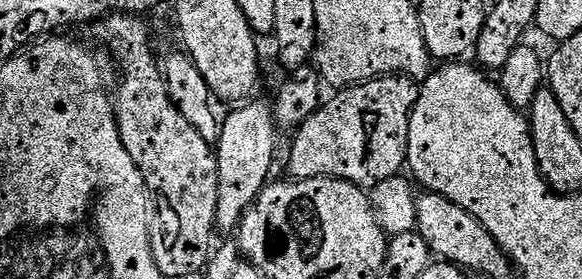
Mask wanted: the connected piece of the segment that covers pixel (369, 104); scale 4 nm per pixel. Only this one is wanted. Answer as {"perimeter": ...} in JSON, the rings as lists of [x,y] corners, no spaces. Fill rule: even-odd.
{"perimeter":[[[394,74],[352,85],[342,96],[331,102],[326,101],[294,135],[289,176],[298,181],[331,176],[364,188],[375,188],[388,181],[385,176],[365,176],[365,162],[367,166],[373,166],[375,156],[375,160],[379,160],[383,166],[404,167],[399,162],[402,160],[403,140],[393,134],[397,128],[391,128],[391,124],[387,128],[387,96],[393,98],[389,102],[399,102],[399,98],[405,98],[405,94],[399,92],[405,92],[405,82],[401,82],[401,74]],[[367,112],[371,112],[371,116],[365,116]]]}

